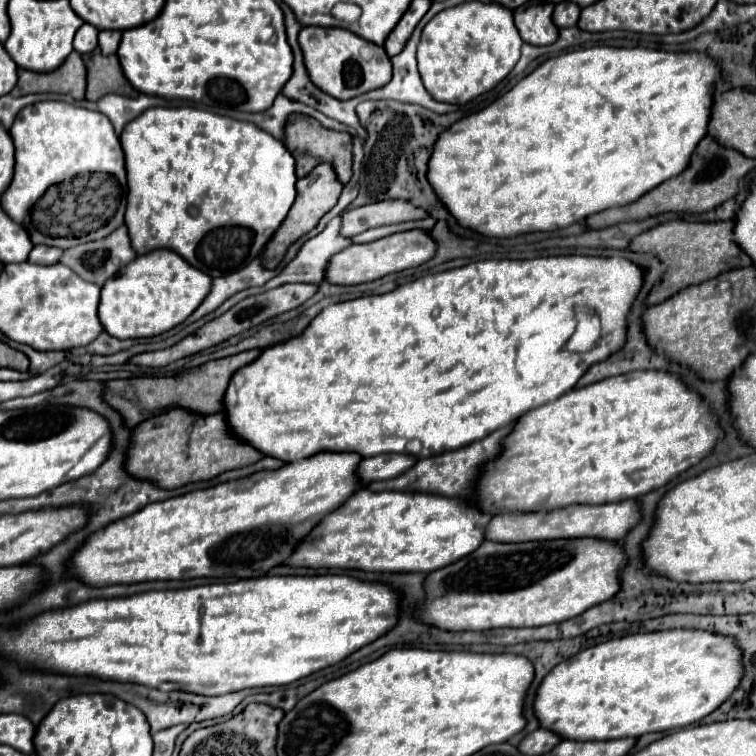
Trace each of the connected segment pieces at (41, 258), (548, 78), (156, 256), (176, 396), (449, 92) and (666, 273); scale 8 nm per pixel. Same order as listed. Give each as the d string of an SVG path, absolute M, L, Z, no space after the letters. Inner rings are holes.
M35 245L33 251L29 253L29 261L33 263L43 263L43 265L51 265L59 261L59 255L63 251L59 251L59 247L47 247L47 245Z
M589 47L589 49L577 49L571 53L557 55L541 63L533 73L525 75L513 89L509 89L505 95L495 99L485 109L471 113L459 119L455 125L447 127L443 135L439 135L431 151L431 157L427 163L427 179L437 199L441 199L441 203L457 219L457 223L483 237L505 239L505 237L517 237L521 233L555 231L555 229L569 227L593 213L601 213L605 209L629 205L637 201L647 191L671 179L675 175L673 171L677 167L677 161L679 161L679 167L683 165L683 161L687 167L693 149L707 135L707 119L711 117L711 99L713 99L715 81L719 81L719 69L711 57L701 55L701 53L667 53L667 51L655 51L655 49L643 49L643 47L631 47L631 49ZM677 109L683 111L685 119L675 115Z
M155 249L121 267L115 279L107 279L101 287L99 321L109 335L119 339L151 338L183 323L207 297L209 289L209 275L191 267L183 257L175 255L175 251Z
M251 349L243 351L225 359L209 361L201 367L191 369L183 377L169 377L169 379L149 379L149 377L137 377L137 379L119 379L119 381L107 381L103 389L103 401L113 407L115 411L121 413L123 423L127 427L135 427L141 423L141 419L149 419L151 415L159 415L159 411L167 411L173 407L183 407L187 411L197 411L199 415L211 415L219 413L223 409L223 395L229 385L231 375L235 369L241 369L243 365L251 363L257 359L261 349ZM133 397L135 397L135 407L133 407Z
M467 1L439 11L423 29L417 47L417 63L425 89L437 101L463 105L493 89L509 75L521 57L521 35L513 23L513 11L497 3Z
M669 221L669 223L657 225L641 235L637 235L629 243L629 251L657 253L657 257L663 263L661 279L645 299L647 307L665 301L667 297L681 291L681 287L699 285L703 281L719 277L721 273L751 265L751 261L747 261L747 255L733 241L733 221L719 221L719 223Z

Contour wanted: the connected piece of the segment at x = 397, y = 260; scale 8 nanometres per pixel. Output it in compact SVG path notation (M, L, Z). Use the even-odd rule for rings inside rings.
M415 229L415 231L405 231L405 233L395 233L389 237L383 237L373 243L365 245L351 245L337 255L331 257L327 269L325 269L325 281L331 285L359 285L359 283L369 283L375 279L381 279L389 273L397 273L403 269L419 267L421 263L429 261L435 253L435 241L427 231Z

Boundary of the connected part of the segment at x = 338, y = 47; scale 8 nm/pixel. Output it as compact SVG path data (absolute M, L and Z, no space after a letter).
M303 27L299 33L305 67L311 81L335 99L351 99L379 89L391 81L391 61L381 45L375 45L343 27Z

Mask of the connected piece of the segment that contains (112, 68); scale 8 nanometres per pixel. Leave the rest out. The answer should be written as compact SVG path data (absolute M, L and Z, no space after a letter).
M99 49L83 55L83 61L87 65L87 95L85 99L95 101L101 99L107 93L121 93L135 97L137 91L133 85L125 79L117 55L103 55Z

